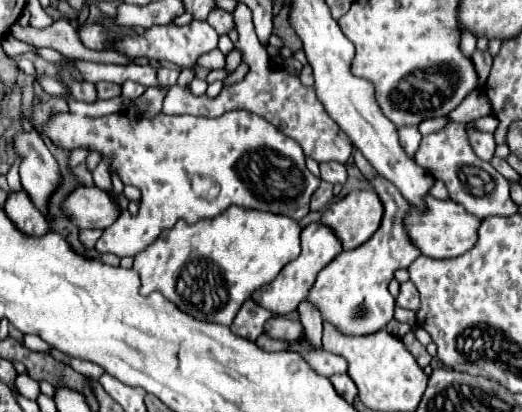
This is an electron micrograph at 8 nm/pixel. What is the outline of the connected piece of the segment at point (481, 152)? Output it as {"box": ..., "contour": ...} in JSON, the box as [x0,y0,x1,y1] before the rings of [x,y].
{"box":[465,123,495,161],"contour":[[[467,123],[465,125],[467,129],[467,135],[469,135],[469,143],[473,147],[473,151],[477,153],[477,157],[489,161],[495,153],[495,139],[493,139],[493,133],[485,133],[485,131],[477,131],[475,129],[475,123]]]}

